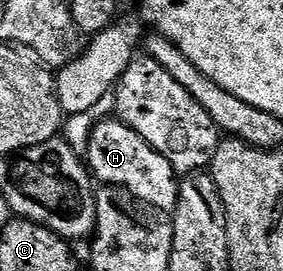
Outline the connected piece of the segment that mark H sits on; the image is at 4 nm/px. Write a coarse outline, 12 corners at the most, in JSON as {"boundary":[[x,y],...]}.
{"boundary":[[118,119],[94,128],[98,183],[175,212],[172,164]]}

